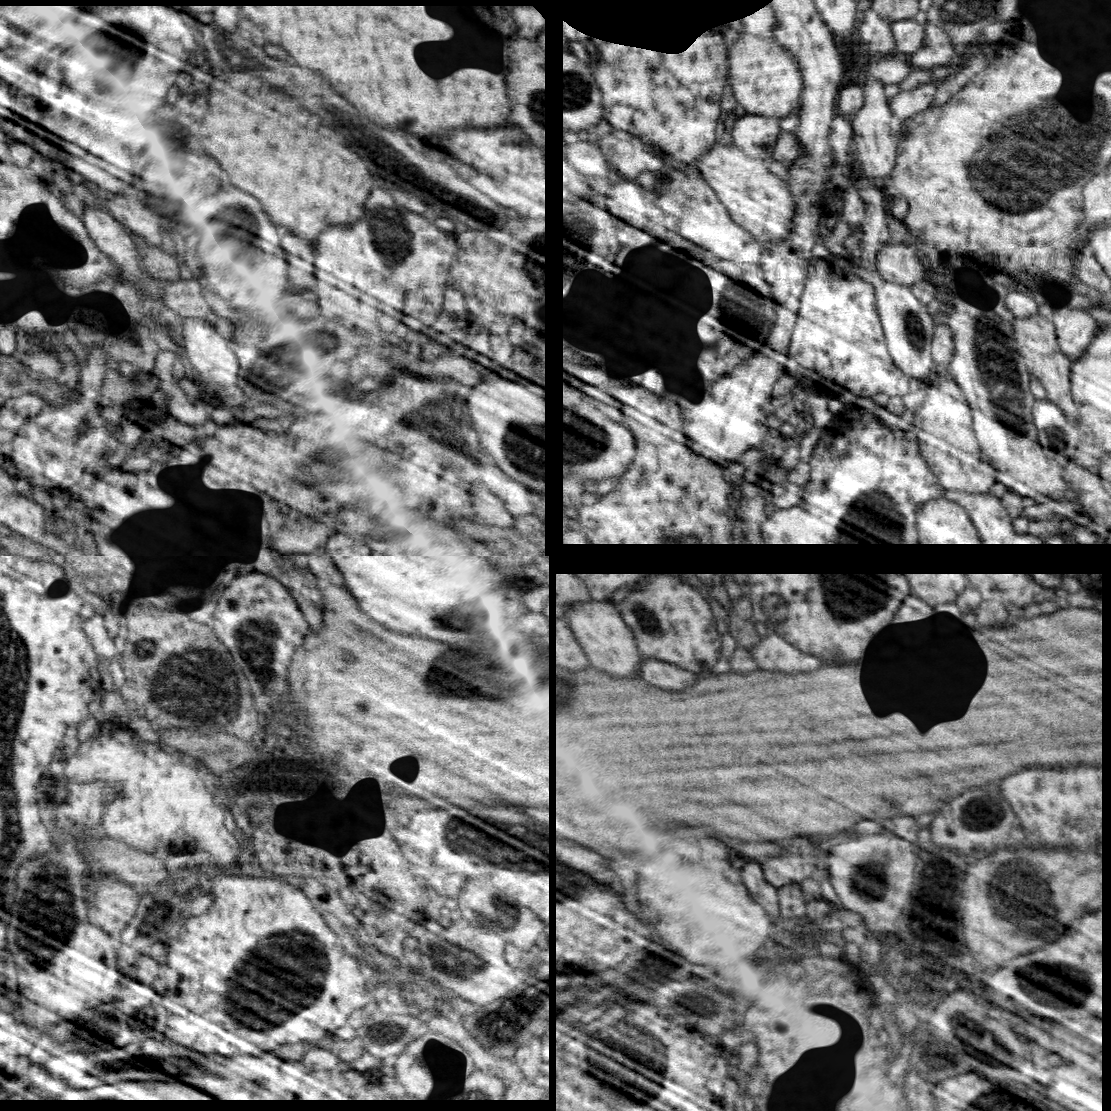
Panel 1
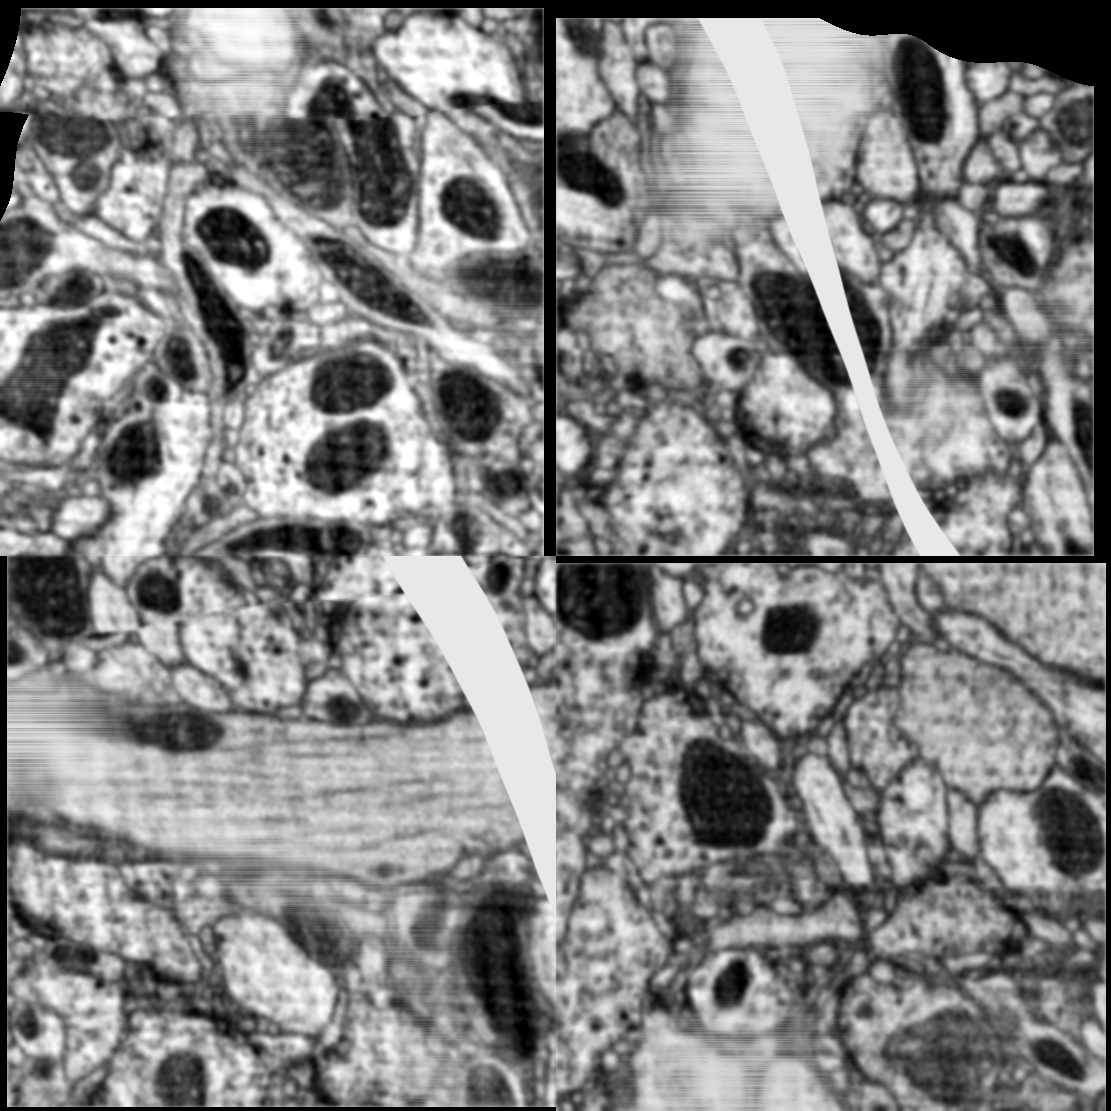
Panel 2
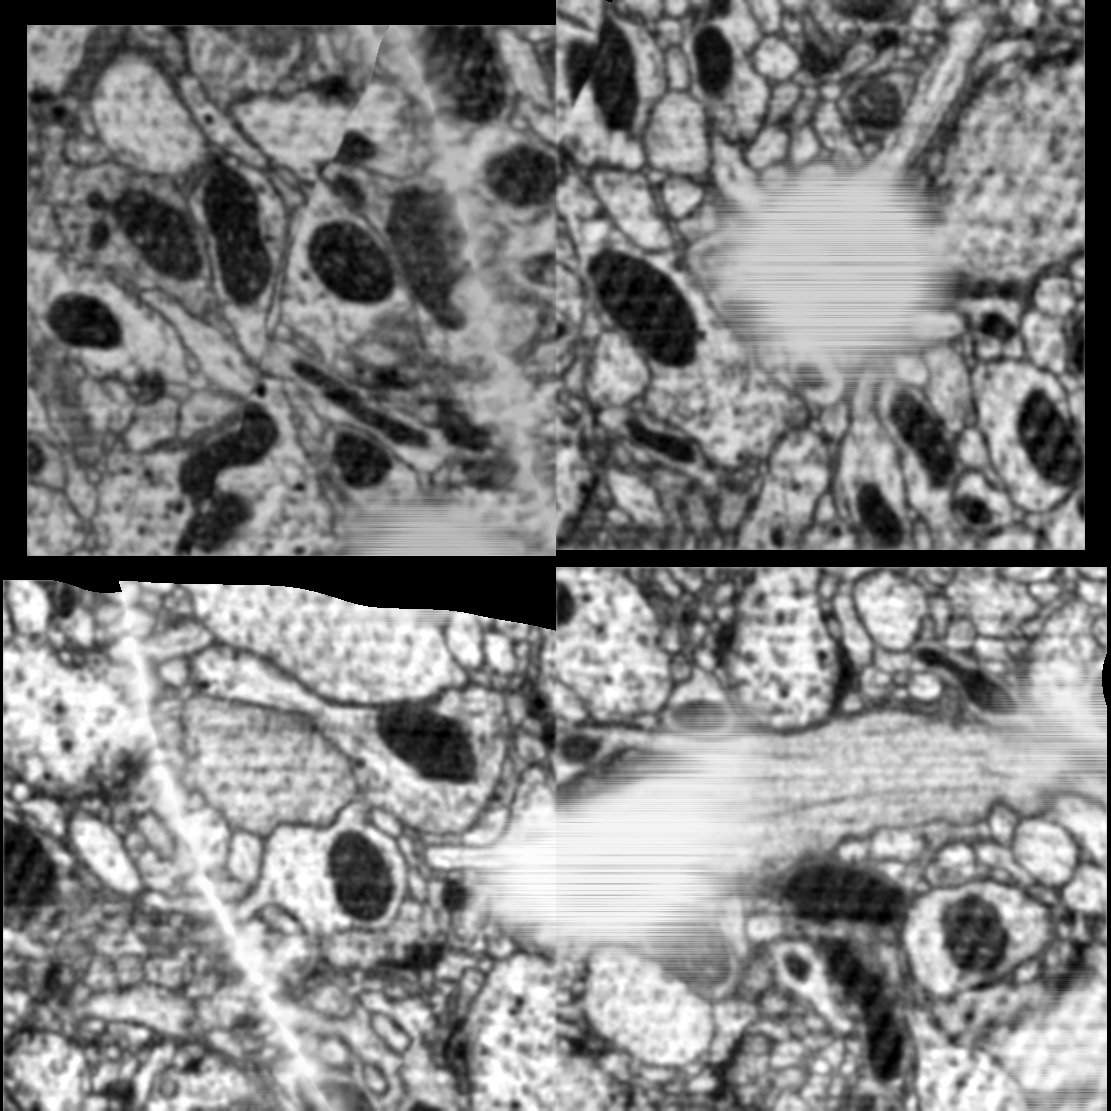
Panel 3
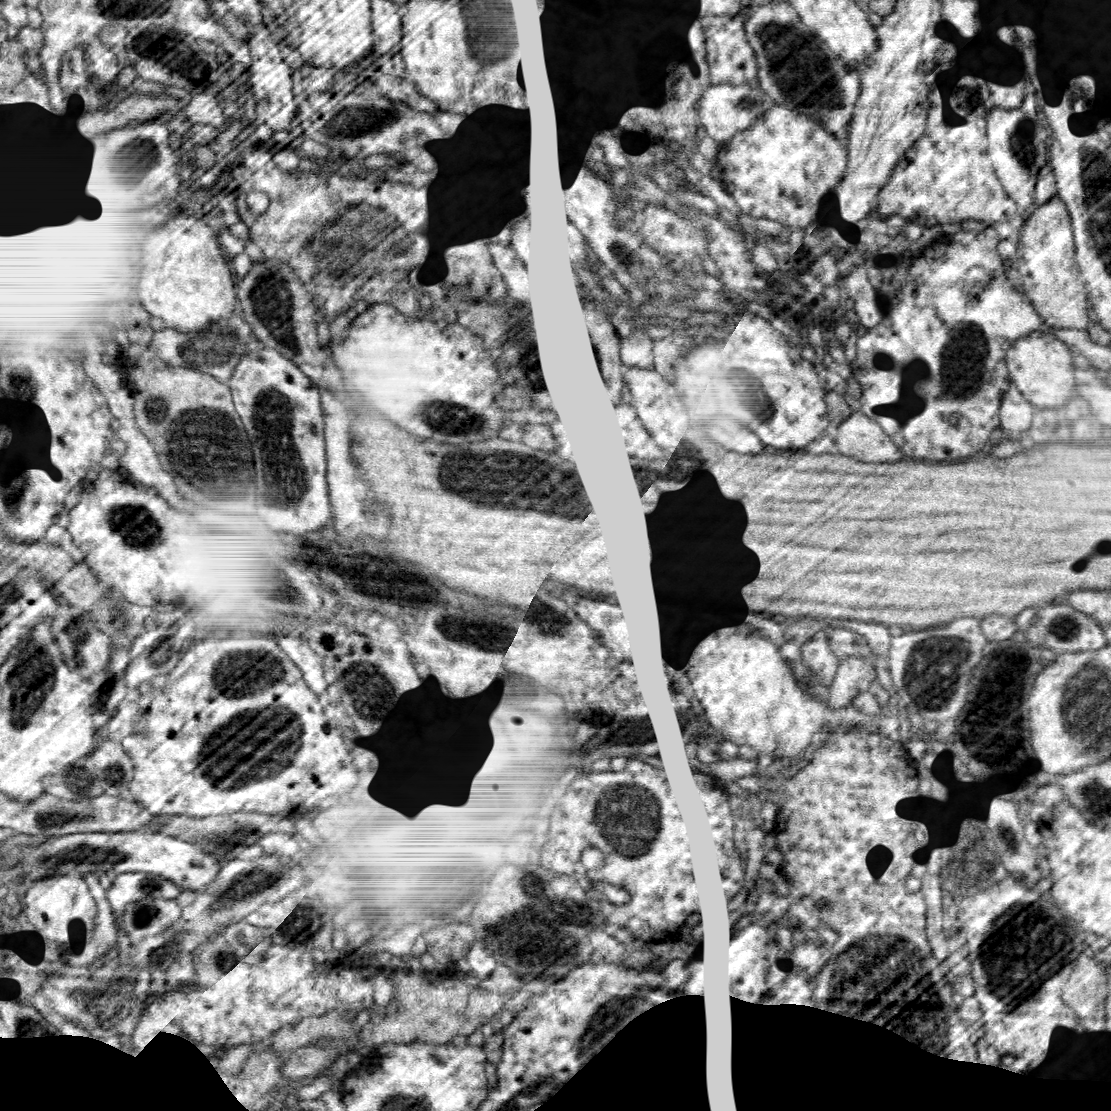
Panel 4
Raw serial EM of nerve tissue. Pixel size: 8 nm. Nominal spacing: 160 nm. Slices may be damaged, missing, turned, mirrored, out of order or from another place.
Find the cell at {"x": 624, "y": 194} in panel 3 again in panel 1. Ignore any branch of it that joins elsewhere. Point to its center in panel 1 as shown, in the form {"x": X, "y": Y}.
{"x": 758, "y": 201}

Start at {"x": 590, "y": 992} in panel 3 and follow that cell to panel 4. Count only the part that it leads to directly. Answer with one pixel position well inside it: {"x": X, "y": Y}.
{"x": 750, "y": 698}

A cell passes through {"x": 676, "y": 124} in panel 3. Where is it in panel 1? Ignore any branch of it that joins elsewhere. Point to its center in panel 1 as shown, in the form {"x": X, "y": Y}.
{"x": 766, "y": 81}

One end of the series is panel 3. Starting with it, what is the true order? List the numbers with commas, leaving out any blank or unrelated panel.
3, 2, 4, 1

